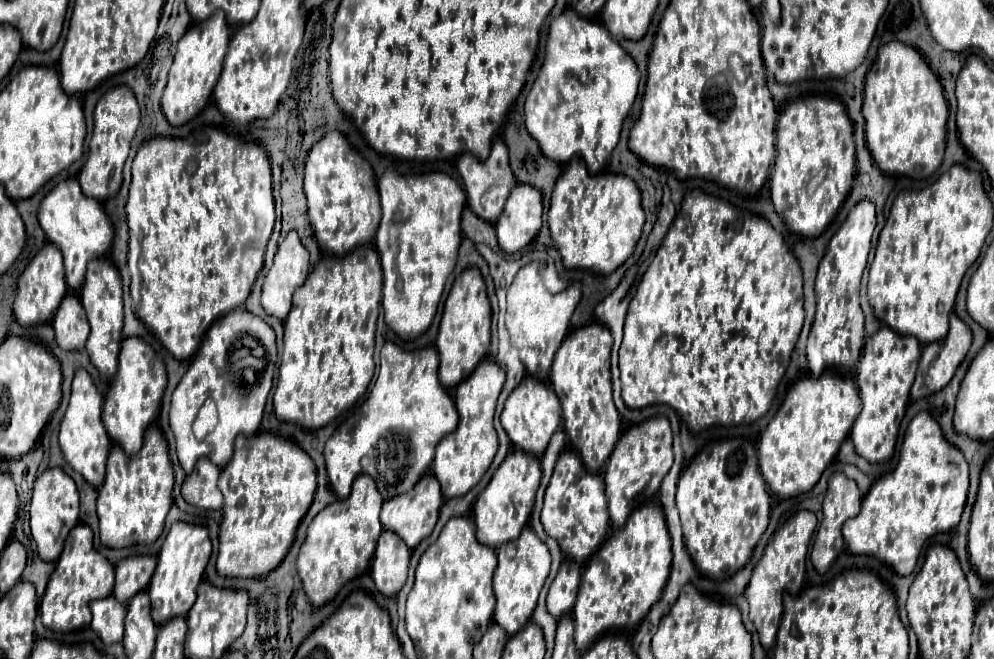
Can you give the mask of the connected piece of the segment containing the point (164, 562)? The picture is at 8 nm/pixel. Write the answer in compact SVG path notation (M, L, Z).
M182 521L172 525L162 545L162 551L158 555L158 567L148 587L148 595L152 601L152 619L156 625L162 625L174 617L186 617L186 613L196 601L196 589L202 581L204 567L210 559L210 553L212 553L212 543L206 527L198 527Z

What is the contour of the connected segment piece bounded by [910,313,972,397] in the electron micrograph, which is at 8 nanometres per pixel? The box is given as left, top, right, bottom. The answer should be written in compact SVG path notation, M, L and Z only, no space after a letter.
M952 313L946 339L942 343L932 343L924 347L910 397L926 397L946 387L960 361L966 357L970 343L972 333L968 325Z

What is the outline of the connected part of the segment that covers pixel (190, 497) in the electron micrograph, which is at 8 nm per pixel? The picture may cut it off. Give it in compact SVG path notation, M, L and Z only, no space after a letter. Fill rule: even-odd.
M206 457L200 459L192 475L188 475L182 485L184 501L200 509L210 509L210 511L222 509L222 493L218 491L216 485L218 477L220 469Z

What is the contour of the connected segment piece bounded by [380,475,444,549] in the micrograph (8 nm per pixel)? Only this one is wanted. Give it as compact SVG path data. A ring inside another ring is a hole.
M424 475L414 489L410 489L408 493L402 493L400 497L392 497L392 501L386 501L382 505L382 513L380 513L380 521L384 525L384 529L394 531L396 535L402 537L402 541L414 549L424 537L428 537L438 521L438 511L442 505L442 493L440 493L440 485L436 481L436 477L432 475Z

